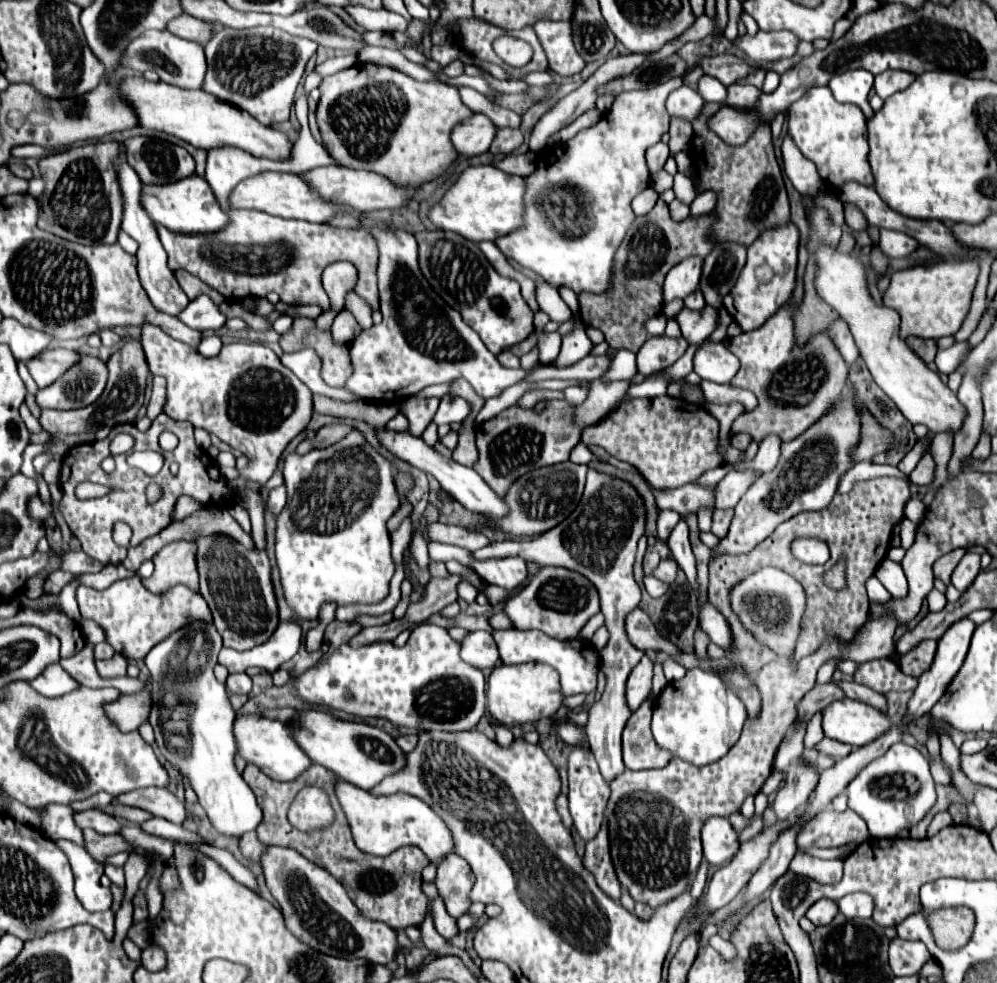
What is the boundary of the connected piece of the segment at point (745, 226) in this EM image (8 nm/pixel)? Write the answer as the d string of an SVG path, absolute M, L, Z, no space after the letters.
M706 104L702 114L692 122L694 138L688 148L690 160L700 178L698 192L714 190L718 194L716 210L720 220L716 222L716 228L712 228L712 236L716 236L720 242L736 242L748 248L756 238L760 238L762 232L786 226L790 222L790 204L782 172L774 156L770 126L764 124L758 128L744 146L724 144L706 128L706 120L716 114L718 108L720 104Z

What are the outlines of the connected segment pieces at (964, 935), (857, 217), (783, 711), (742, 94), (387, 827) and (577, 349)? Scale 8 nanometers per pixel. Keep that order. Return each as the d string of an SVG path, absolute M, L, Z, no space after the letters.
M959 906L933 912L928 916L928 923L934 928L938 944L950 950L960 948L968 942L975 925L975 917L972 910Z
M844 206L844 208L846 208L846 224L848 224L854 232L866 230L866 220L864 220L864 216L860 214L860 210L854 208L854 206Z
M884 614L878 620L866 622L856 638L848 644L828 640L824 648L806 656L796 668L784 662L766 664L752 680L762 694L762 712L754 720L746 720L740 740L730 752L708 766L696 768L678 758L672 758L660 770L624 770L610 782L610 800L606 806L606 824L610 838L610 856L620 884L630 892L634 902L642 902L656 910L660 904L684 894L692 876L702 862L700 828L712 816L730 816L740 810L750 794L758 794L764 778L772 770L774 754L796 720L796 704L816 684L818 668L832 656L868 662L888 658L894 652L892 636L898 620Z
M732 84L728 86L726 104L736 108L752 108L758 102L760 92L752 84Z
M342 780L336 784L336 794L348 816L356 846L366 854L384 857L396 850L396 844L414 844L428 856L430 864L438 866L444 856L454 852L452 832L448 832L444 820L440 820L440 816L436 816L436 812L432 812L432 808L420 798L402 792L394 796L372 796L370 792Z
M574 330L566 336L562 336L562 350L558 354L558 358L554 360L554 368L564 368L570 366L578 360L582 360L584 356L590 354L590 350L594 348L592 340L586 336L584 330Z

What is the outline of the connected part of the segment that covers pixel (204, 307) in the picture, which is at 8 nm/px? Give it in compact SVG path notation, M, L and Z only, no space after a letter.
M198 296L194 298L180 314L178 318L190 326L196 328L200 332L206 330L220 330L226 324L226 316L220 312L220 308L212 302L210 296Z

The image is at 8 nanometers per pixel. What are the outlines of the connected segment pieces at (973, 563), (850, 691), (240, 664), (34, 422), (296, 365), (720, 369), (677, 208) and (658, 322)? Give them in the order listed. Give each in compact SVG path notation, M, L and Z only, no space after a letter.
M968 552L960 564L956 566L956 570L952 572L952 586L958 592L966 592L966 588L974 582L974 578L980 572L980 554L976 552Z
M832 680L832 684L836 684L846 698L850 700L858 700L858 702L864 702L864 704L872 704L880 710L886 710L886 698L884 694L878 694L862 684L856 684L856 682L850 682L850 680Z
M286 622L276 628L276 632L262 644L246 652L236 652L222 648L218 662L228 668L230 674L246 672L248 668L266 668L270 672L278 670L286 660L290 660L302 644L302 630L296 622Z
M22 404L22 406L20 406L20 416L22 416L22 420L26 422L26 426L28 426L28 430L30 430L32 434L42 432L42 426L40 426L38 418L34 418L34 416L30 414L30 410L28 410L28 406L26 406L26 404Z
M304 348L300 352L282 354L280 360L286 368L290 368L312 390L312 394L324 394L324 396L344 400L344 402L356 400L350 392L346 392L342 388L330 388L324 384L324 380L320 376L320 356L316 354L316 350Z
M704 344L694 356L694 372L702 380L728 384L738 372L738 360L724 344Z
M672 200L670 202L670 216L674 218L674 220L682 220L682 218L686 218L690 214L690 206L688 204L684 204L684 202L680 202L680 200Z
M658 314L654 318L648 318L644 322L644 330L648 332L648 336L662 336L664 334L664 328L666 328L666 316L664 314Z

